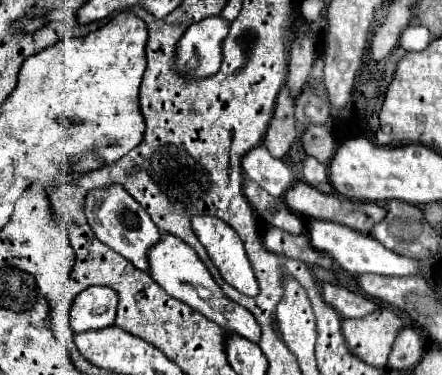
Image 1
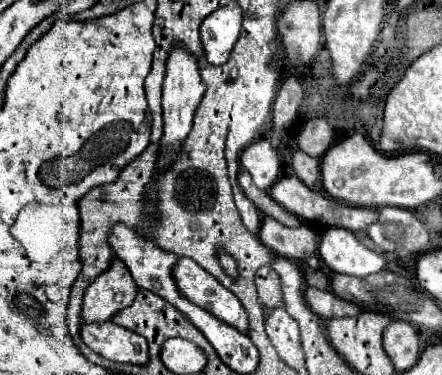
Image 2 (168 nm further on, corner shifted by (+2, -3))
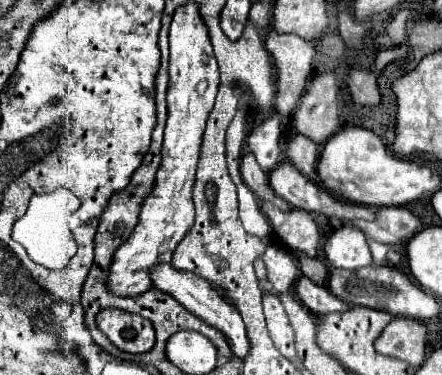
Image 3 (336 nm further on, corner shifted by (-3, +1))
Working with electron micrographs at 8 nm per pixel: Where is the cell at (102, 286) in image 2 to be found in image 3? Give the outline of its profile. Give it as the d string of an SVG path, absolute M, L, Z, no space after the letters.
M191 2L175 10L169 30L169 44L171 44L169 90L167 90L169 114L161 150L163 160L157 172L155 188L151 196L147 196L143 202L137 228L113 256L113 264L109 270L109 290L117 296L139 296L147 292L153 286L151 268L163 262L171 262L175 246L185 238L185 234L195 222L193 204L195 170L199 162L201 136L207 118L213 110L219 86L219 68L205 22L201 20L199 14L199 4Z

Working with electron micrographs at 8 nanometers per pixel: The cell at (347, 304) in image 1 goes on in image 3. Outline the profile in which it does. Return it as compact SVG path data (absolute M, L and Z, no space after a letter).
M299 276L295 282L295 292L299 300L313 312L313 314L329 314L329 312L345 312L349 304L335 298L325 286L313 284L309 278Z

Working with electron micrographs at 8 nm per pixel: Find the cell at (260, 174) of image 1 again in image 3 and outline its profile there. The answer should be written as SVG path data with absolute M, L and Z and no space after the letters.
M271 114L265 118L259 126L253 128L253 132L247 138L247 146L255 154L259 166L269 172L279 164L279 136L281 136L281 114Z

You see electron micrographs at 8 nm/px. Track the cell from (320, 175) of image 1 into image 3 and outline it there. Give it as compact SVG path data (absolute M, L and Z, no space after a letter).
M295 134L291 138L289 146L287 146L287 158L305 176L313 176L315 174L317 152L319 152L319 146L313 144L313 140L309 140L307 136L301 136L301 134Z

